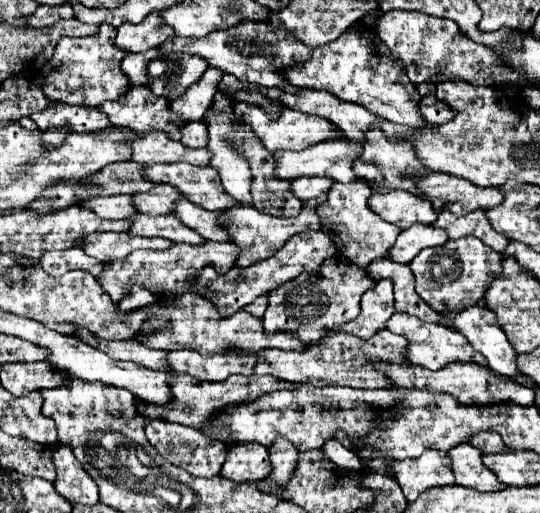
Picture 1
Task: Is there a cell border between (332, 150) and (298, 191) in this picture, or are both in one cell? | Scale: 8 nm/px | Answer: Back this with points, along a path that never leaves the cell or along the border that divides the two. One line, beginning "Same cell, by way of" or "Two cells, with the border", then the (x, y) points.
Two cells, with the border (290, 181), (292, 179), (297, 179), (298, 177), (325, 175), (327, 178), (333, 180), (333, 182)

